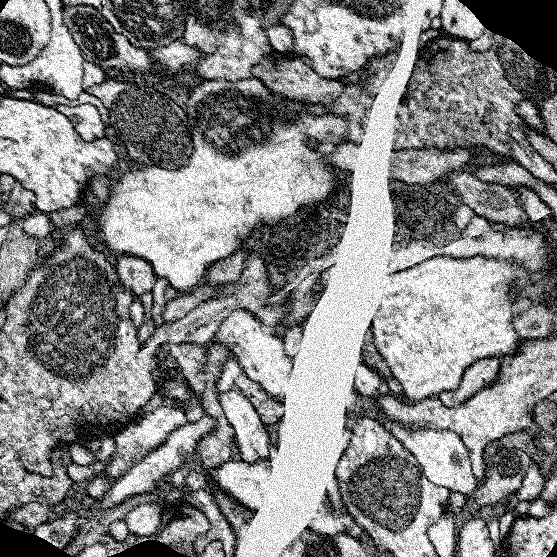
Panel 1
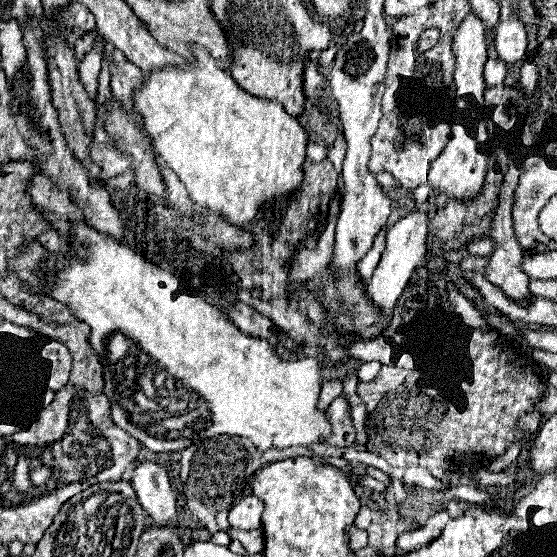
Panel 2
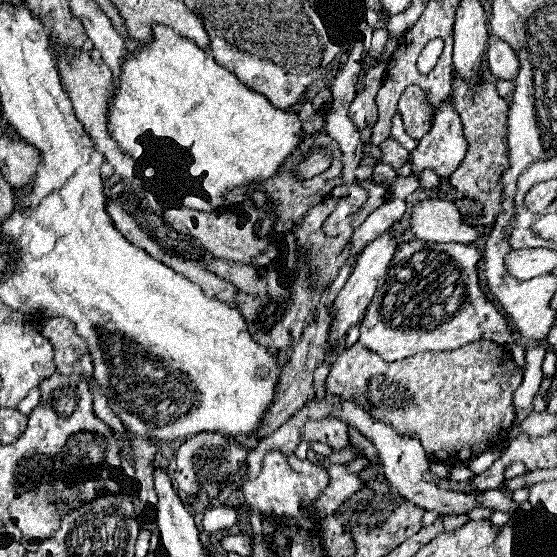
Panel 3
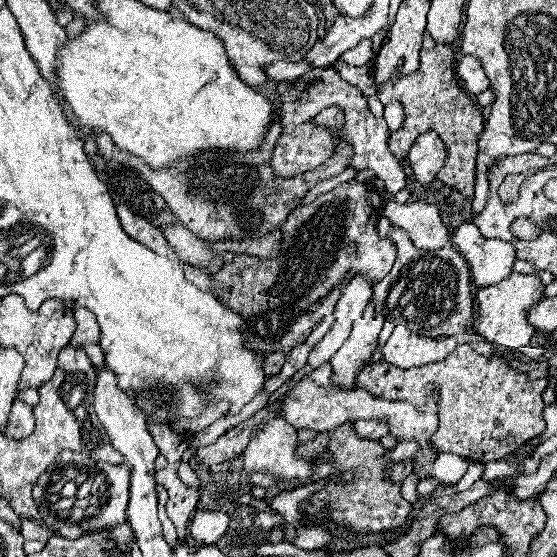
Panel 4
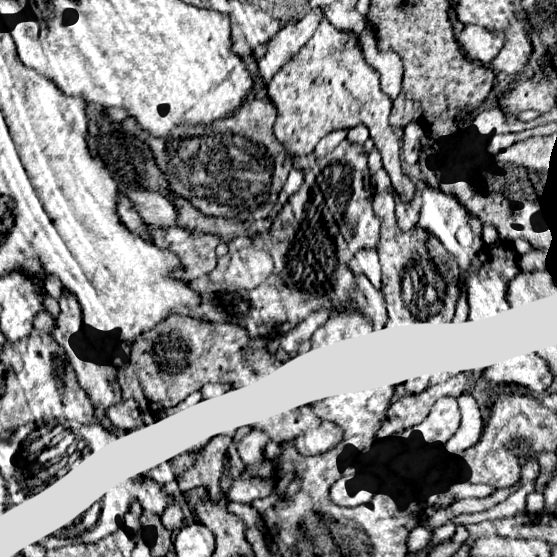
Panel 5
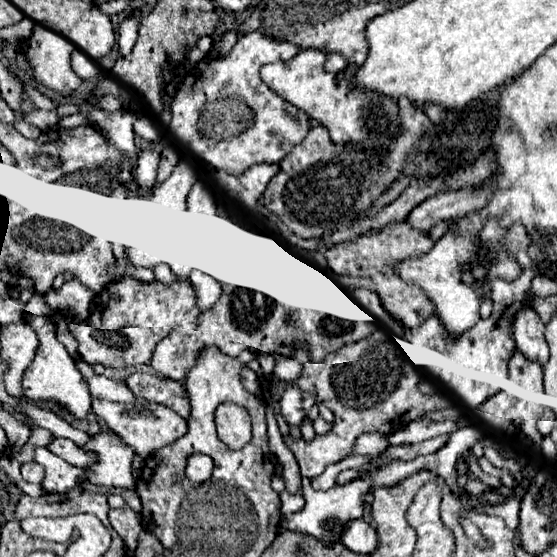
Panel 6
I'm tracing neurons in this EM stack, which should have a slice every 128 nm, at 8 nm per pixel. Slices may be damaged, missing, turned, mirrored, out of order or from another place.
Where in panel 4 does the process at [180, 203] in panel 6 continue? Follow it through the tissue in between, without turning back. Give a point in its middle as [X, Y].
[304, 146]

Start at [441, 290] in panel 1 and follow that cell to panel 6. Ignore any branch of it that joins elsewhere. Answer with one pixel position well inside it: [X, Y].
[463, 35]

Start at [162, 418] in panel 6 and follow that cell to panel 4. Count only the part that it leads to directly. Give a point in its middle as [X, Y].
[374, 430]

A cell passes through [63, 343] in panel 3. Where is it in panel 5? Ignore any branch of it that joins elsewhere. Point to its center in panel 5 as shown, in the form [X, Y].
[54, 288]

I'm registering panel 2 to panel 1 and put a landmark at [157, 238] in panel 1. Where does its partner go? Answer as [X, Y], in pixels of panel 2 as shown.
[312, 410]

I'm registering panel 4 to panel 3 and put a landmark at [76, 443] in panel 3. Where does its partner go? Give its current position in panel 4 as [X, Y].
[86, 438]

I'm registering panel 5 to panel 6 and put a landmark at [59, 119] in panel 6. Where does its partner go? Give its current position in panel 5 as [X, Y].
[508, 101]

